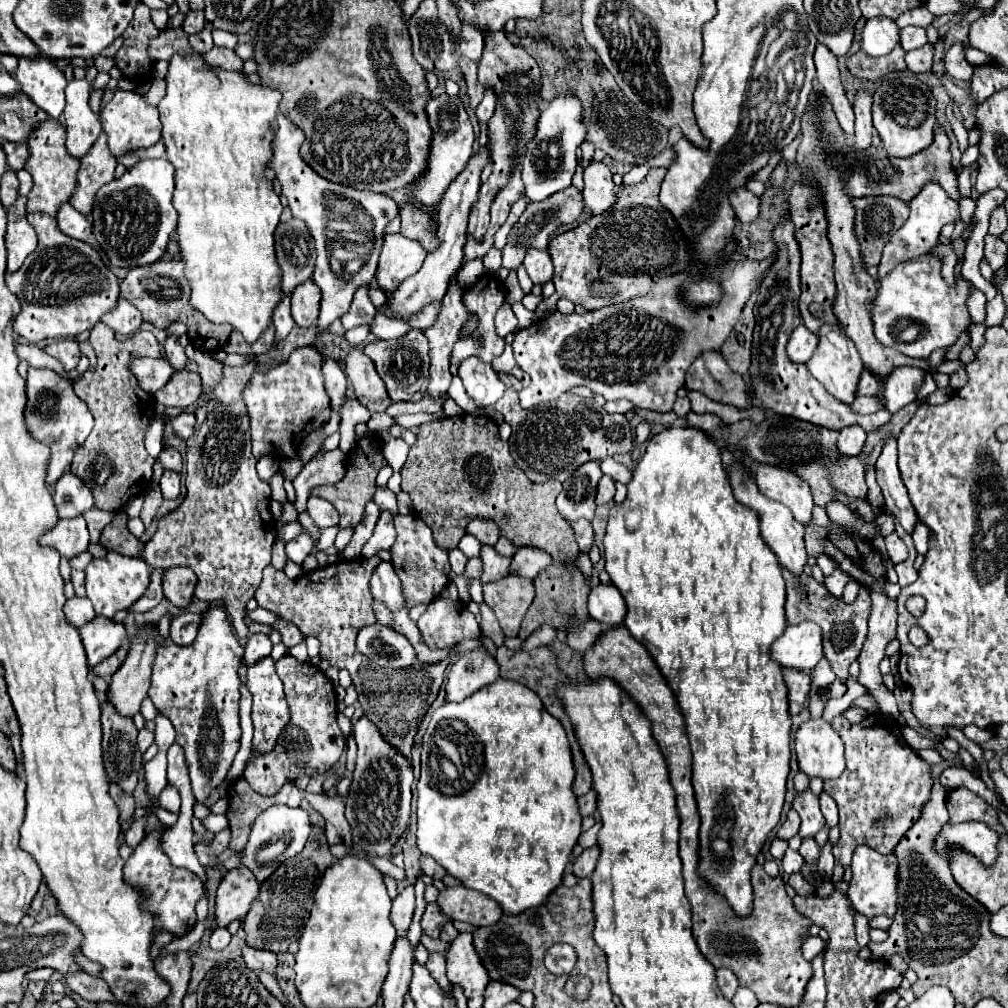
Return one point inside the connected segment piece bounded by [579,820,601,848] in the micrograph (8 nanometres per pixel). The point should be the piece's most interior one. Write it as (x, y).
(587, 839)

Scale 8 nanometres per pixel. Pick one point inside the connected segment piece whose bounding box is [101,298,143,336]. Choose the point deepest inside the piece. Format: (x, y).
(125, 319)

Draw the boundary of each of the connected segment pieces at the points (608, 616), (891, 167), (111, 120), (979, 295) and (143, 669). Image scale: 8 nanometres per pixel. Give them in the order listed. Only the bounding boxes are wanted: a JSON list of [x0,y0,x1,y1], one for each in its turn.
[[587,584,627,628],[847,126,959,202],[101,92,161,156],[969,286,985,324],[107,624,155,716]]

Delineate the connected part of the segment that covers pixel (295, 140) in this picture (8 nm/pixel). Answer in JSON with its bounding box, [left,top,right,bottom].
[267,114,399,330]

